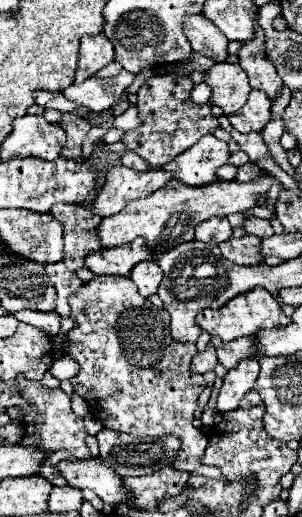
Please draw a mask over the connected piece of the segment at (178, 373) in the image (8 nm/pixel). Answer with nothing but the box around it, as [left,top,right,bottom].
[68,276,224,480]

